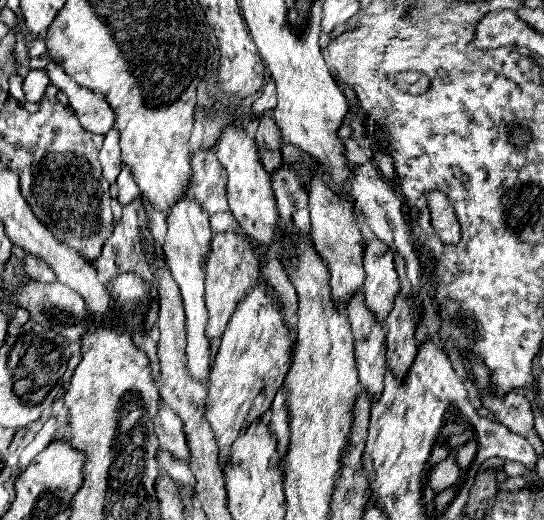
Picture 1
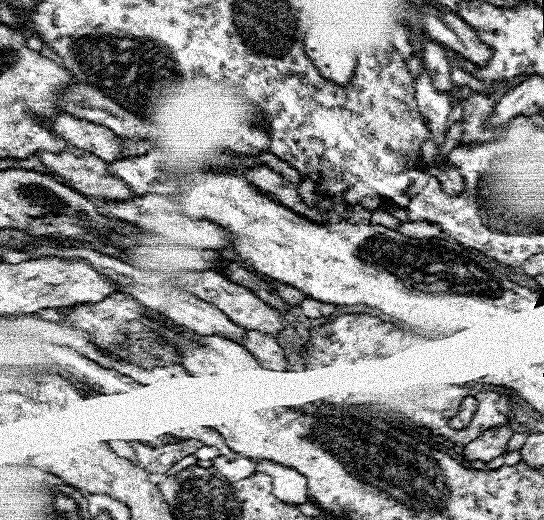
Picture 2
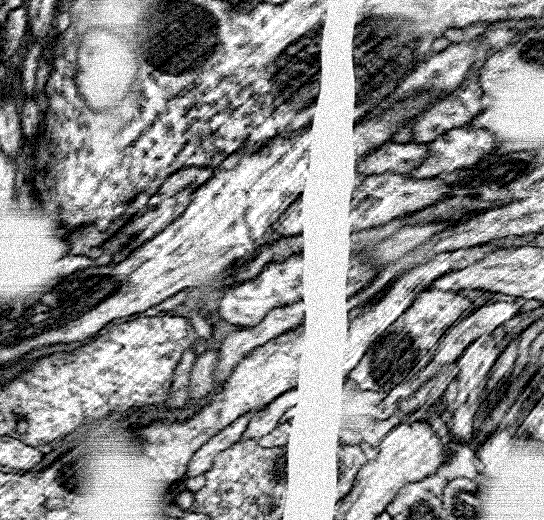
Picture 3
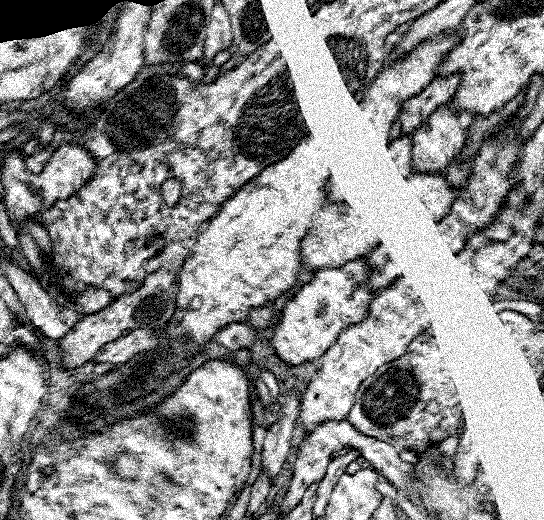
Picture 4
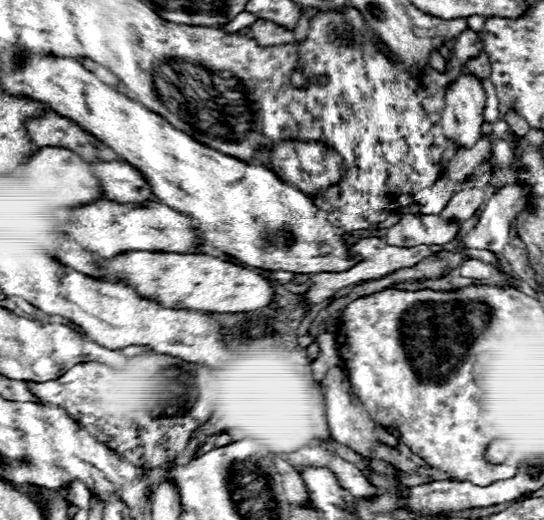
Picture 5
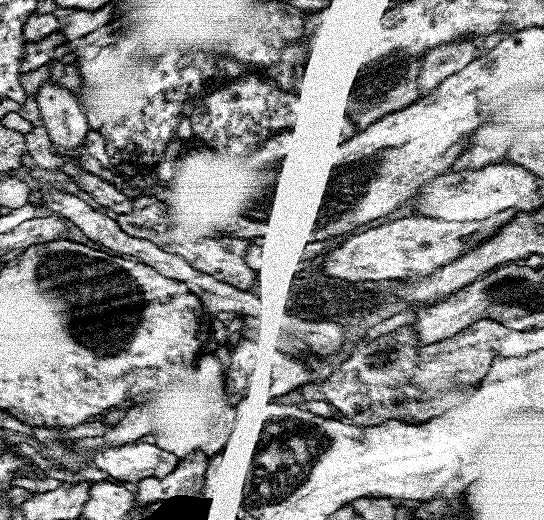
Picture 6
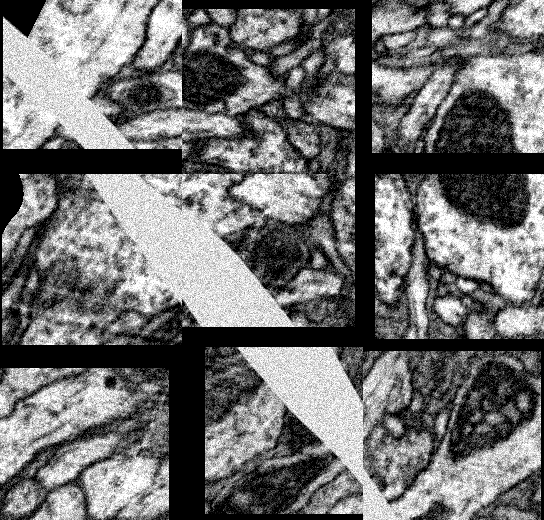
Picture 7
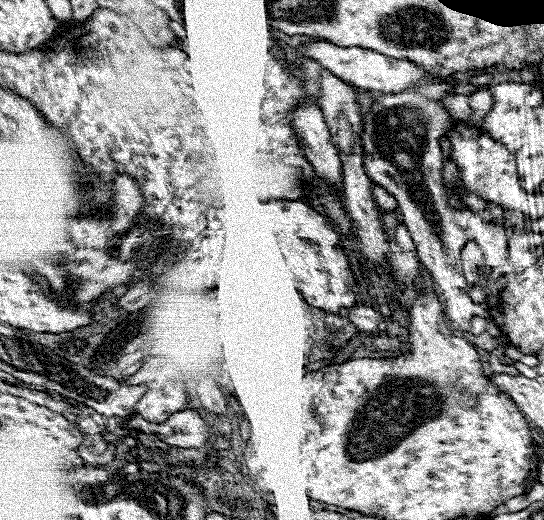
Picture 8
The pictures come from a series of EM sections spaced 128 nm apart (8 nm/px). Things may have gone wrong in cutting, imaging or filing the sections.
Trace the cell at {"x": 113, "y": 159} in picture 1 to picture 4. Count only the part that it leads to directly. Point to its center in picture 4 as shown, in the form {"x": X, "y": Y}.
{"x": 347, "y": 513}

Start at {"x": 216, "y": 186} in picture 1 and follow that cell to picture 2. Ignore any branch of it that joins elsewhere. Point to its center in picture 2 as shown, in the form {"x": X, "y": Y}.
{"x": 269, "y": 356}

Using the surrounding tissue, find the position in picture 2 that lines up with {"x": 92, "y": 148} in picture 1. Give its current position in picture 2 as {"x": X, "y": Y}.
{"x": 255, "y": 482}

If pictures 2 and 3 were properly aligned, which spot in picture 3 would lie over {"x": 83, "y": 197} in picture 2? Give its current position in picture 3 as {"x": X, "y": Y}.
{"x": 436, "y": 178}

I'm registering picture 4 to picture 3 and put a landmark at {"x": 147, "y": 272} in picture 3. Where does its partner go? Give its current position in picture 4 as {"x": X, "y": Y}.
{"x": 181, "y": 320}

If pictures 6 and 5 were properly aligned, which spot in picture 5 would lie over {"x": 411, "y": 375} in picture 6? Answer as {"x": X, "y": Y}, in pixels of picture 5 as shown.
{"x": 143, "y": 414}

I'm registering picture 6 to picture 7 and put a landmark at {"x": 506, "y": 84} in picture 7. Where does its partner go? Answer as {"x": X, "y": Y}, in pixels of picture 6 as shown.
{"x": 16, "y": 285}

